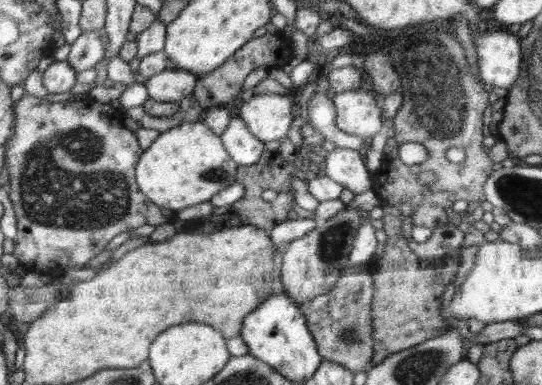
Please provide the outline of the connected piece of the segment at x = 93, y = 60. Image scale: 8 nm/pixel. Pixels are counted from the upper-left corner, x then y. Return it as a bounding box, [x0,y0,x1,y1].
[66,31,105,73]

